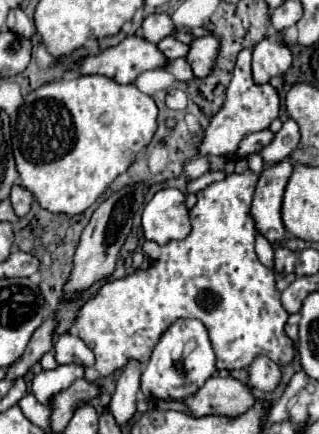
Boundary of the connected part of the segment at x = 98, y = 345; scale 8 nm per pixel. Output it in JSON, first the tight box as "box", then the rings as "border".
{"box":[75,170,295,382],"border":[[[247,170],[245,174],[237,174],[237,172],[229,174],[225,176],[225,180],[215,182],[215,184],[207,186],[205,190],[201,190],[201,192],[197,194],[197,204],[195,204],[195,208],[191,210],[191,224],[193,224],[193,230],[191,230],[191,234],[189,234],[185,240],[173,240],[173,242],[169,242],[169,244],[165,244],[165,246],[157,246],[155,242],[145,242],[145,254],[147,254],[155,264],[153,264],[151,268],[147,268],[147,270],[137,270],[137,272],[133,272],[131,276],[127,276],[127,278],[121,278],[121,280],[103,284],[103,288],[95,294],[95,298],[91,298],[91,300],[79,310],[77,324],[75,324],[77,330],[79,330],[79,338],[81,338],[81,340],[93,350],[93,354],[95,354],[95,366],[85,370],[85,380],[91,380],[91,382],[93,382],[93,380],[97,380],[97,376],[113,374],[115,370],[123,368],[123,364],[127,364],[127,360],[131,360],[131,358],[135,358],[135,360],[139,360],[141,364],[145,364],[145,362],[149,360],[149,356],[151,356],[155,344],[157,344],[159,338],[163,336],[163,332],[165,332],[175,320],[179,320],[179,318],[197,318],[197,320],[201,320],[201,322],[205,324],[205,328],[207,328],[207,332],[209,332],[209,338],[211,338],[211,342],[213,342],[213,350],[215,350],[215,356],[217,356],[217,368],[219,368],[219,370],[239,370],[239,368],[247,368],[247,364],[251,364],[251,360],[253,360],[255,356],[259,356],[259,354],[269,356],[269,358],[271,358],[273,362],[277,362],[279,366],[291,364],[291,360],[293,360],[293,356],[295,356],[295,348],[293,348],[293,342],[287,338],[287,334],[285,334],[285,330],[283,330],[283,326],[285,326],[289,314],[287,314],[287,312],[283,310],[283,306],[281,306],[281,300],[279,300],[281,292],[275,288],[275,274],[273,274],[269,268],[265,268],[265,266],[259,262],[257,254],[255,254],[255,228],[253,228],[253,220],[251,220],[251,216],[249,216],[249,206],[251,206],[251,200],[253,200],[255,184],[257,184],[257,176],[255,176],[251,170]]]}

